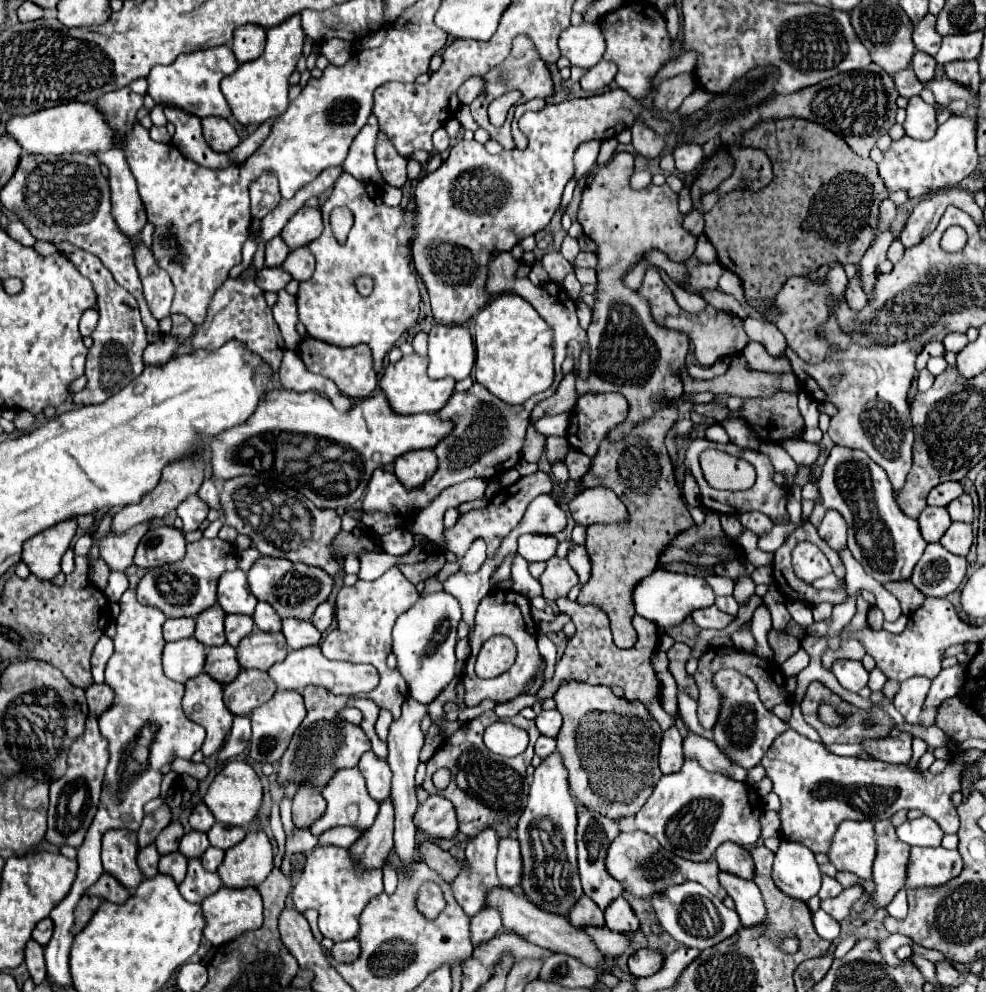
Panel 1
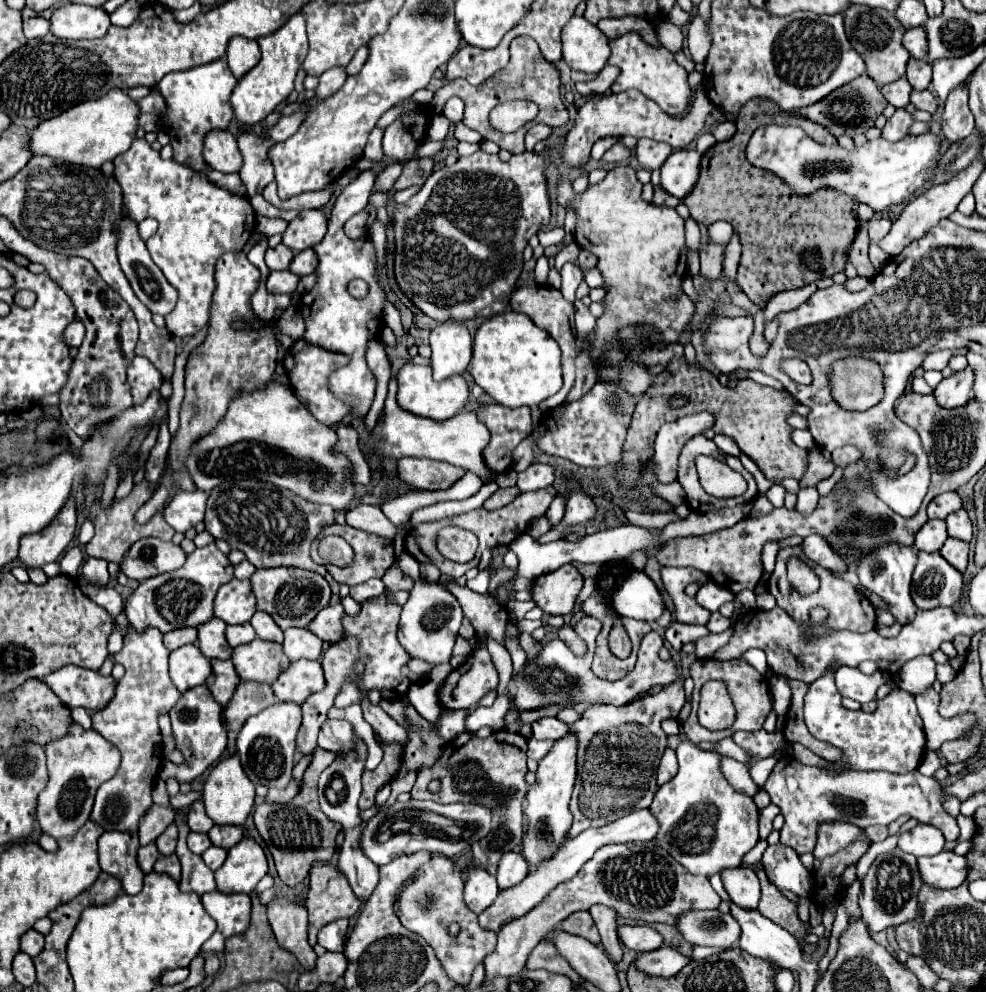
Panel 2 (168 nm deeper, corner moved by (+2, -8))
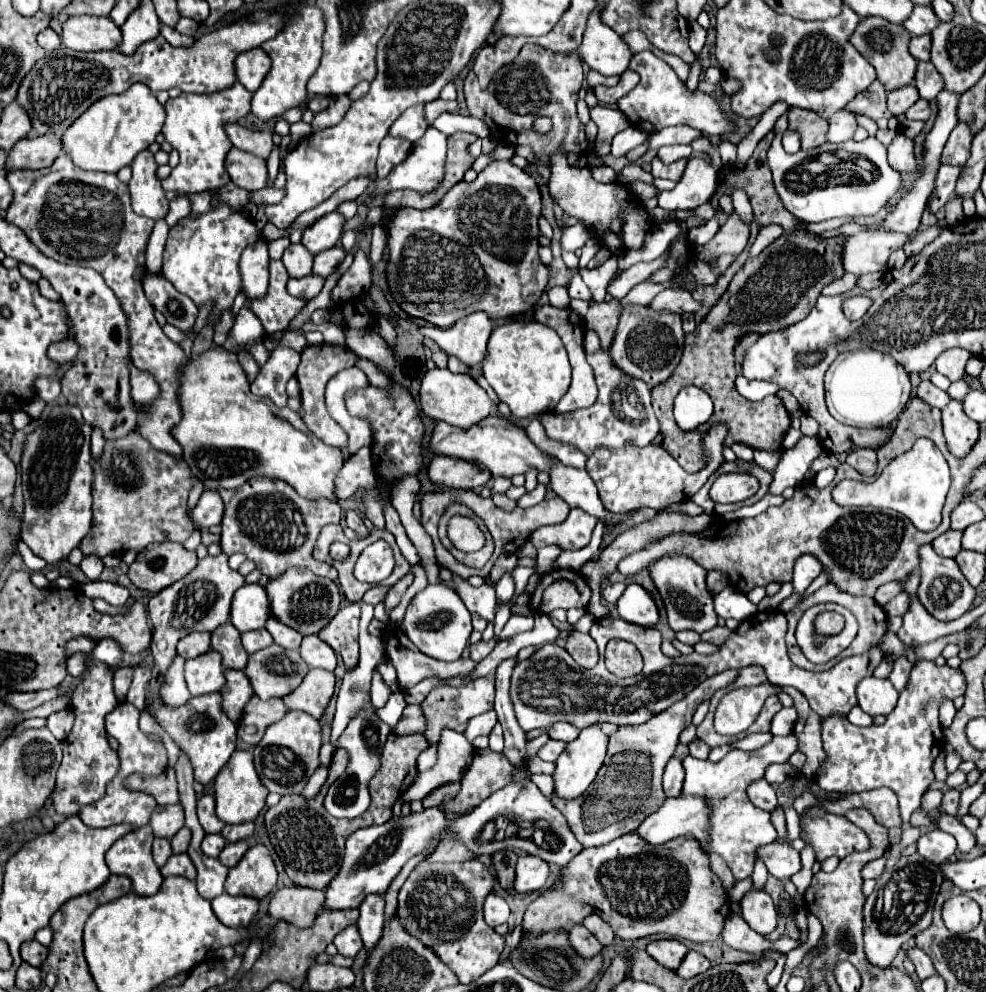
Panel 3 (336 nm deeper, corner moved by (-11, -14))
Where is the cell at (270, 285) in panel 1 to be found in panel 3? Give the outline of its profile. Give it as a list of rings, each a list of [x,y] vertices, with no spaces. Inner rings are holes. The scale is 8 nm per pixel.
[[[305,276],[305,278],[289,278],[287,282],[287,290],[291,296],[297,296],[297,298],[305,298],[305,300],[311,300],[313,296],[317,296],[323,288],[323,278],[319,276]]]

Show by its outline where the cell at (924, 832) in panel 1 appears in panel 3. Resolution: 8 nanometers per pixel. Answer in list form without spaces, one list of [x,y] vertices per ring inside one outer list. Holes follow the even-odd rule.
[[[933,830],[933,832],[921,834],[921,838],[917,840],[917,852],[923,858],[927,858],[929,862],[941,864],[955,856],[957,842],[951,834],[943,832],[943,830]]]

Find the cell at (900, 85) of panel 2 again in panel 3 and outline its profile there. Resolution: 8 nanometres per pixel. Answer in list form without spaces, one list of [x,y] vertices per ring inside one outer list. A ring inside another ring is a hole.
[[[907,84],[899,90],[889,92],[887,100],[889,100],[889,110],[895,116],[901,116],[901,114],[905,114],[905,110],[909,110],[909,106],[913,106],[919,100],[919,94],[917,94],[917,88],[913,84]]]

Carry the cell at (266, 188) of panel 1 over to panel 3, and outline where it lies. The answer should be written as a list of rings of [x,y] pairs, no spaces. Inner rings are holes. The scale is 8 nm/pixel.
[[[229,124],[225,126],[229,140],[233,142],[233,146],[255,154],[257,158],[267,160],[273,148],[273,140],[271,140],[271,132],[257,132],[257,130],[247,130],[239,124]]]

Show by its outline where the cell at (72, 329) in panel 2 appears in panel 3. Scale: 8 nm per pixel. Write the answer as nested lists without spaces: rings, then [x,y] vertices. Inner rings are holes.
[[[67,338],[67,340],[55,342],[53,346],[49,346],[49,358],[59,364],[71,362],[75,356],[77,356],[77,340],[75,338]]]

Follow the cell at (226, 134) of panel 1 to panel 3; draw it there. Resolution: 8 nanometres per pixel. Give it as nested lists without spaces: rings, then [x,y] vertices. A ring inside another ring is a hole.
[[[231,148],[225,160],[225,168],[231,180],[245,190],[261,190],[267,186],[267,166],[261,158],[243,152],[239,148]]]

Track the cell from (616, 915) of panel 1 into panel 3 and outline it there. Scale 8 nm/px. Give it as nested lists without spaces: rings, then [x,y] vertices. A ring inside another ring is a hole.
[[[665,938],[665,940],[651,940],[645,948],[661,966],[669,968],[669,970],[677,970],[677,966],[681,964],[681,960],[687,954],[687,946],[679,940],[673,938]]]

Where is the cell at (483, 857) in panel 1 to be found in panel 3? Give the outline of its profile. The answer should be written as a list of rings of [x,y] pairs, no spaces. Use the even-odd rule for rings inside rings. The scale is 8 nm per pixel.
[[[487,896],[483,904],[483,912],[485,912],[485,922],[491,928],[505,924],[509,920],[509,906],[501,896]]]

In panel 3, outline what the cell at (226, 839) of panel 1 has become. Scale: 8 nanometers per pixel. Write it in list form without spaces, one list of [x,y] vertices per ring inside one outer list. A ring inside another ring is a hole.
[[[245,822],[245,824],[237,824],[237,826],[227,824],[221,834],[223,834],[223,838],[227,838],[227,842],[247,840],[253,836],[253,822]]]

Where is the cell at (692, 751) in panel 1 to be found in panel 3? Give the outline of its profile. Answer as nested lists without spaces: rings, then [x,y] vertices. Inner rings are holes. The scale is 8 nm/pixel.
[[[765,778],[751,782],[749,788],[747,788],[747,796],[749,796],[749,800],[751,800],[757,808],[761,808],[761,810],[771,812],[771,810],[777,806],[775,790],[773,790],[773,786],[771,786]]]

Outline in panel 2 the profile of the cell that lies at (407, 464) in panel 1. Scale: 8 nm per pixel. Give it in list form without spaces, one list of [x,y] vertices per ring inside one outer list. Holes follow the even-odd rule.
[[[400,458],[398,476],[416,490],[446,490],[466,474],[464,468],[428,460],[428,458]]]

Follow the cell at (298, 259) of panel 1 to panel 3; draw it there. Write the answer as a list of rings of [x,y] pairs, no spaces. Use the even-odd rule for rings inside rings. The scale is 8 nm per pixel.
[[[339,246],[317,254],[315,264],[313,264],[313,274],[321,276],[321,278],[331,276],[337,270],[337,266],[343,262],[343,258],[345,258],[345,250],[339,248]]]

